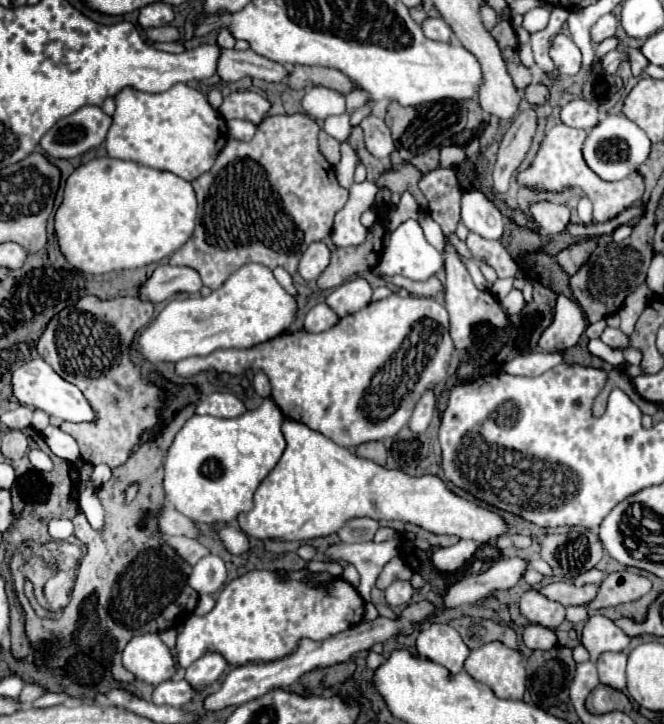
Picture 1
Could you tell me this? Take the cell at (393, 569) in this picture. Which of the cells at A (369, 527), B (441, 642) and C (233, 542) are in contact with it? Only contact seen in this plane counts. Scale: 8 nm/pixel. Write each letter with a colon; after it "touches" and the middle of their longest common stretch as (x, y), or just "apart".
A: apart
B: apart
C: apart

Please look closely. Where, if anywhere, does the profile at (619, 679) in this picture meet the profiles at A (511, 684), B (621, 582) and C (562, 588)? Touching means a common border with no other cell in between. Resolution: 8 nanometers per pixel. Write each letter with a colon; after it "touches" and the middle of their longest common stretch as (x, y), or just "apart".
A: apart
B: apart
C: apart

